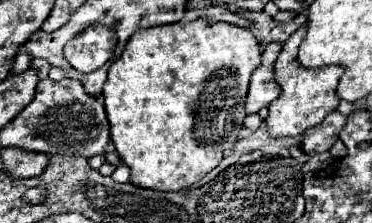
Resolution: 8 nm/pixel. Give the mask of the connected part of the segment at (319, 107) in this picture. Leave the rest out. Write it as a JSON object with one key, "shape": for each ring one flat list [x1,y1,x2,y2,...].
{"shape":[[306,26,296,30,288,38,288,42,284,44,276,60,276,80,282,88,282,94,278,96,278,100,270,104,270,114,266,118,268,132,274,138,302,134,304,130,320,124,340,104,340,98,336,96,336,84,344,68,336,68,334,64,328,68,300,68,300,64,296,64,296,52,298,52,300,40,304,40,304,34,306,34]]}

